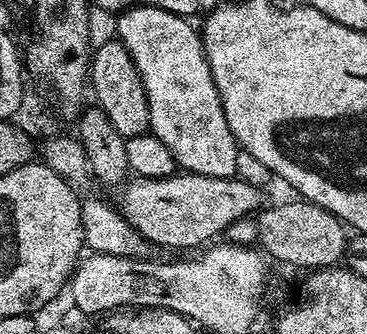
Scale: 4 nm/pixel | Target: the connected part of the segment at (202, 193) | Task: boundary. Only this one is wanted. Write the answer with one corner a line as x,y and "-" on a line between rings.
186,171
163,177
138,175
130,179
120,192
121,217
158,249
200,249
224,234
227,226
236,220
252,217
263,204
262,189
247,182
236,178
207,178
203,174

